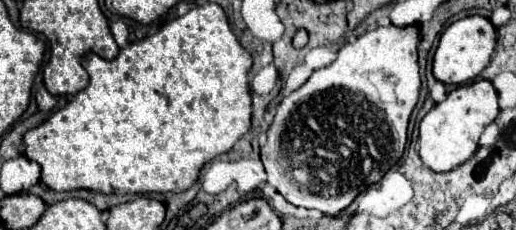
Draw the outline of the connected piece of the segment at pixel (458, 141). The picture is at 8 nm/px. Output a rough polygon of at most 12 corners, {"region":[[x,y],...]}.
{"region":[[484,79],[450,91],[420,121],[418,155],[462,165],[500,111]]}

